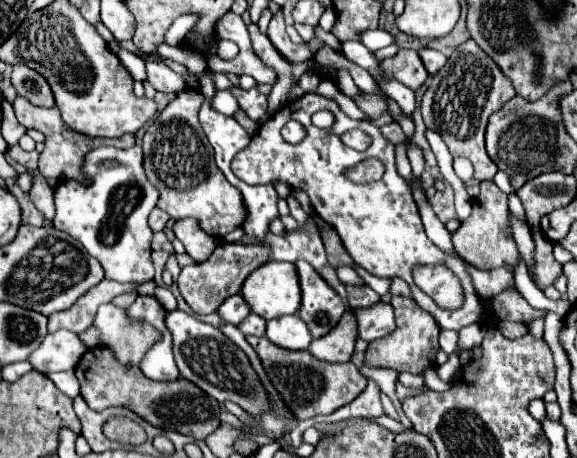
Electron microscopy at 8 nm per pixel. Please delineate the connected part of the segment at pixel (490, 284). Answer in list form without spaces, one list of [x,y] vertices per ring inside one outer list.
[[[467,264],[467,272],[473,278],[471,282],[473,282],[475,292],[481,294],[481,296],[487,296],[487,298],[503,292],[511,282],[511,272],[507,268],[493,270],[493,272],[483,272],[483,270],[477,270],[471,264]]]

